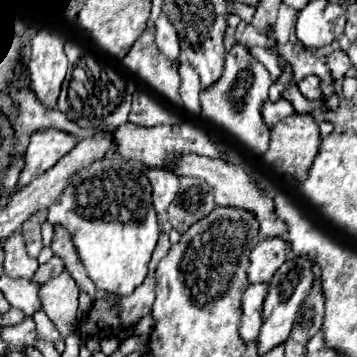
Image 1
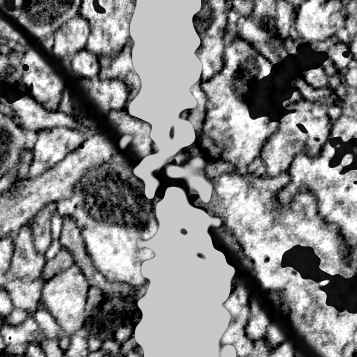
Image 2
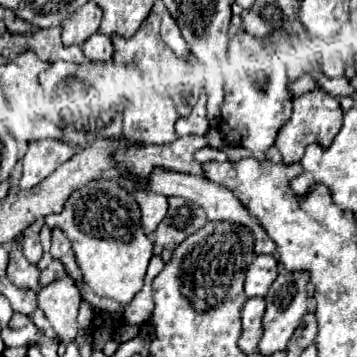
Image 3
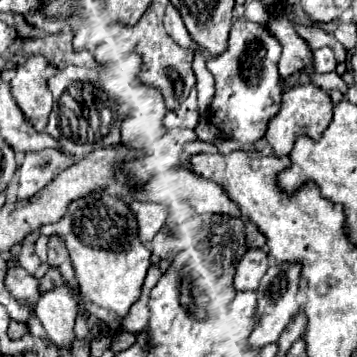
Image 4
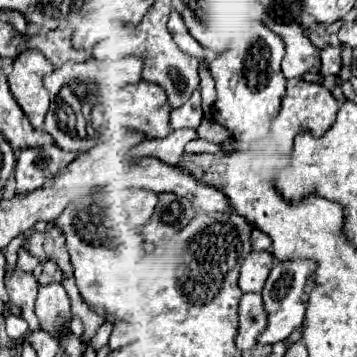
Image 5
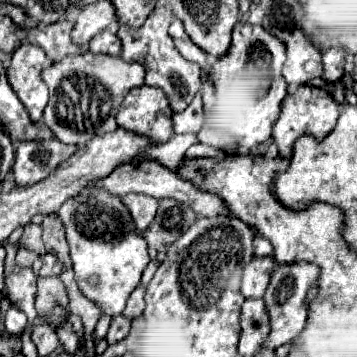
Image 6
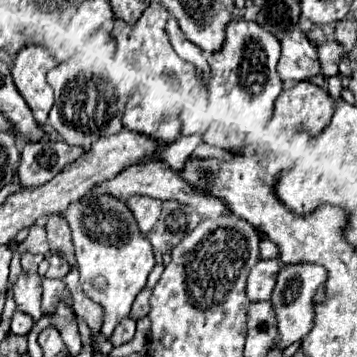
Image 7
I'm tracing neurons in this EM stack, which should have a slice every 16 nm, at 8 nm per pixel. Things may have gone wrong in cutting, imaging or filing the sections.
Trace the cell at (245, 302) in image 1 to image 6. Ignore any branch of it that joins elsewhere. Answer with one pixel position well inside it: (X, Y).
(255, 321)

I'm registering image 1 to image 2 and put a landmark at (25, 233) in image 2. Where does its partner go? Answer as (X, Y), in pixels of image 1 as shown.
(15, 240)

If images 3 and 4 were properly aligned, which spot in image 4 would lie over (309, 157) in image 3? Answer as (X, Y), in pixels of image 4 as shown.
(299, 151)

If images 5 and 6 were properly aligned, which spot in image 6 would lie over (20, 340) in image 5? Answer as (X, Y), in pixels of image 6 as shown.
(19, 334)

